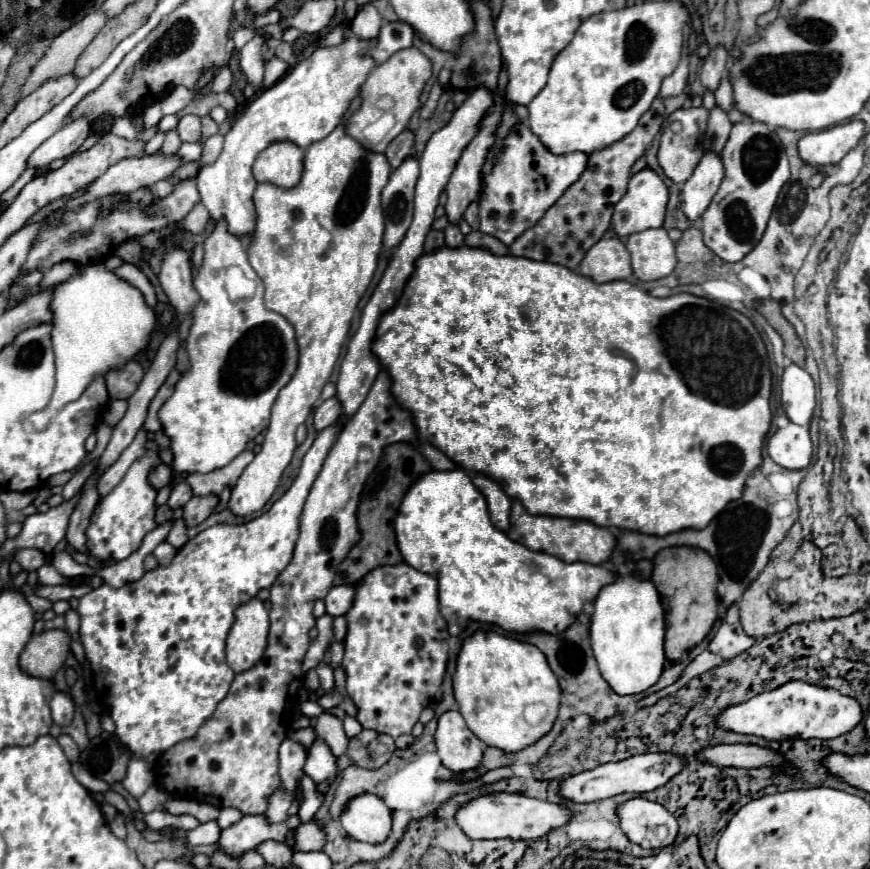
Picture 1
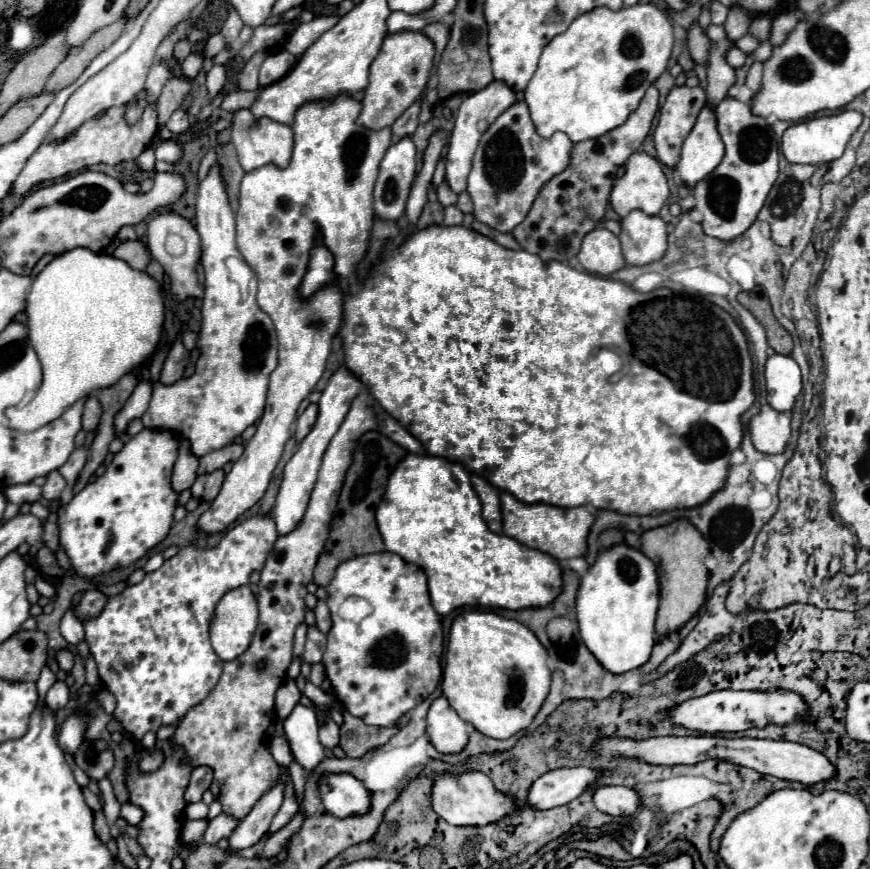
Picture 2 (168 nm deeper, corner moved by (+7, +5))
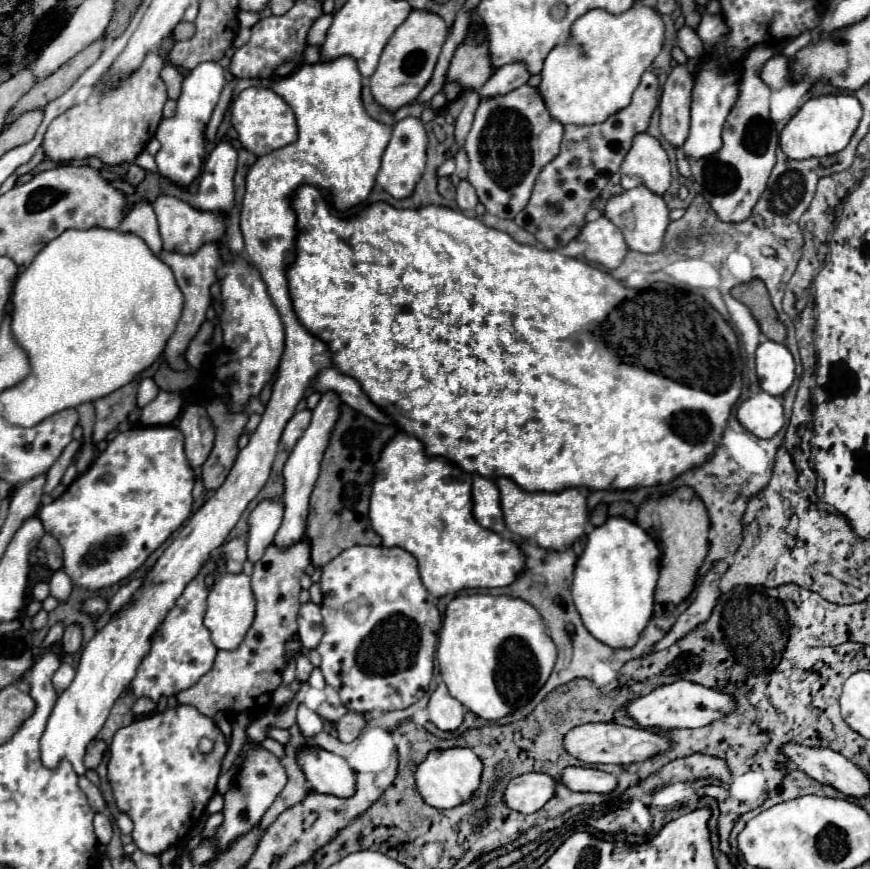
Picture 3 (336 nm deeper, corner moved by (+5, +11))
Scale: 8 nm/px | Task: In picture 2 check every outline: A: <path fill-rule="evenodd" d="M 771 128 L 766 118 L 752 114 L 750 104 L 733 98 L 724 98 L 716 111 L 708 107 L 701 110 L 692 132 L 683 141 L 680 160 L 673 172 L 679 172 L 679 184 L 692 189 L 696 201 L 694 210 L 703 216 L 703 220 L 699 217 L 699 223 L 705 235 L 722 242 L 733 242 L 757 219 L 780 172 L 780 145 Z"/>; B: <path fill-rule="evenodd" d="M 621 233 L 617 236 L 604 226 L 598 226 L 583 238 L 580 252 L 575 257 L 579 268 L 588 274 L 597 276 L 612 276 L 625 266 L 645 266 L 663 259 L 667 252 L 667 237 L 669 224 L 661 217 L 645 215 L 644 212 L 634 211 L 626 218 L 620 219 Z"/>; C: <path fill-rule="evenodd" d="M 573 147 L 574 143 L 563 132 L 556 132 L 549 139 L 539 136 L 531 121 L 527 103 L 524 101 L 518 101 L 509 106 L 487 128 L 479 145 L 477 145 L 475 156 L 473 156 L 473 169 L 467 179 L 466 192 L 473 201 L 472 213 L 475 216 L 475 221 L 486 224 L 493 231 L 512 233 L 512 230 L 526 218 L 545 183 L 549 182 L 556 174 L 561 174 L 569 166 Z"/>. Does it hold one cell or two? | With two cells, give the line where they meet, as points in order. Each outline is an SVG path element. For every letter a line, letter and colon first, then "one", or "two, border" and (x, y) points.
A: two, border (714, 111), (724, 153), (708, 175), (691, 188)
B: two, border (618, 236), (622, 257), (626, 265)
C: one

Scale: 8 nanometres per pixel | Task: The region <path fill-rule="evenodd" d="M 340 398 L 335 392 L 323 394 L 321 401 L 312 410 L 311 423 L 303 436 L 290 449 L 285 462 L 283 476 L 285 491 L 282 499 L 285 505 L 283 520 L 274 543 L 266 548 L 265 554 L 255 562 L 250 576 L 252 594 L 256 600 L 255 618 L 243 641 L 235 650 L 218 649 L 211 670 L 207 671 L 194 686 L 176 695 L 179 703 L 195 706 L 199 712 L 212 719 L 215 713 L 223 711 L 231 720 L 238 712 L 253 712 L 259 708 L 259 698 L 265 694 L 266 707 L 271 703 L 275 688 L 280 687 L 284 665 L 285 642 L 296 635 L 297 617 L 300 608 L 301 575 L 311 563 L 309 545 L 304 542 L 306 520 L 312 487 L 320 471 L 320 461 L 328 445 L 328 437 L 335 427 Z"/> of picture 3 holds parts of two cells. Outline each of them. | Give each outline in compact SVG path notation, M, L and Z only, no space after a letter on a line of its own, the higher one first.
M335 392L323 394L319 404L312 410L311 423L307 430L295 443L295 447L289 450L290 454L283 469L285 480L285 491L282 495L285 505L284 515L274 539L275 546L281 550L288 550L306 536L306 520L309 517L312 487L315 486L316 477L319 475L320 461L323 459L324 449L328 445L331 429L335 427L339 405L340 398Z
M301 539L299 543L291 546L288 550L281 550L274 543L271 543L271 546L266 548L262 558L255 562L253 574L250 576L250 586L256 600L256 609L255 618L247 634L245 634L245 638L243 638L243 641L239 643L235 650L218 649L211 670L208 670L207 674L204 674L194 686L187 688L187 690L182 690L176 695L179 703L195 706L199 712L212 719L214 719L215 713L223 711L228 714L228 718L231 720L238 712L253 712L253 706L259 708L261 694L265 694L265 707L271 703L275 688L281 685L282 672L285 667L285 642L290 640L291 636L296 635L298 629L299 596L302 589L300 579L301 575L305 573L307 565L311 563L310 552L311 549L304 542L304 539Z

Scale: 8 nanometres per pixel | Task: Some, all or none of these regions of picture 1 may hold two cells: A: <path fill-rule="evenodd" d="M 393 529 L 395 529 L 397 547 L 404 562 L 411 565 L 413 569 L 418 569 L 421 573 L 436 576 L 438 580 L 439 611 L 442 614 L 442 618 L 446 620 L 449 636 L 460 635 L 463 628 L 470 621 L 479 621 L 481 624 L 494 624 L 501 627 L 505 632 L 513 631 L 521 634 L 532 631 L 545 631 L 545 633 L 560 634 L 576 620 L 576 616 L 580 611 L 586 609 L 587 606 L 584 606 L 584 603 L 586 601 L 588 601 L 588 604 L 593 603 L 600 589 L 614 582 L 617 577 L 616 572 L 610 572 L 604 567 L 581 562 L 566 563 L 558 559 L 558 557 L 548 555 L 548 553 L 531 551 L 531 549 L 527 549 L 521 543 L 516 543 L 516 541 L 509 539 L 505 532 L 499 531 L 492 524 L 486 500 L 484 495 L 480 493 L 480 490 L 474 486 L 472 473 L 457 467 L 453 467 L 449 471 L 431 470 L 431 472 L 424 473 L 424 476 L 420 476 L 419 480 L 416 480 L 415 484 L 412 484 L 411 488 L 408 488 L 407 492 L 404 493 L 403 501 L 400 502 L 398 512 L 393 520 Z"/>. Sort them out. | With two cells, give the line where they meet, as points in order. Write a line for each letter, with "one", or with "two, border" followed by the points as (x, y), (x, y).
A: one

